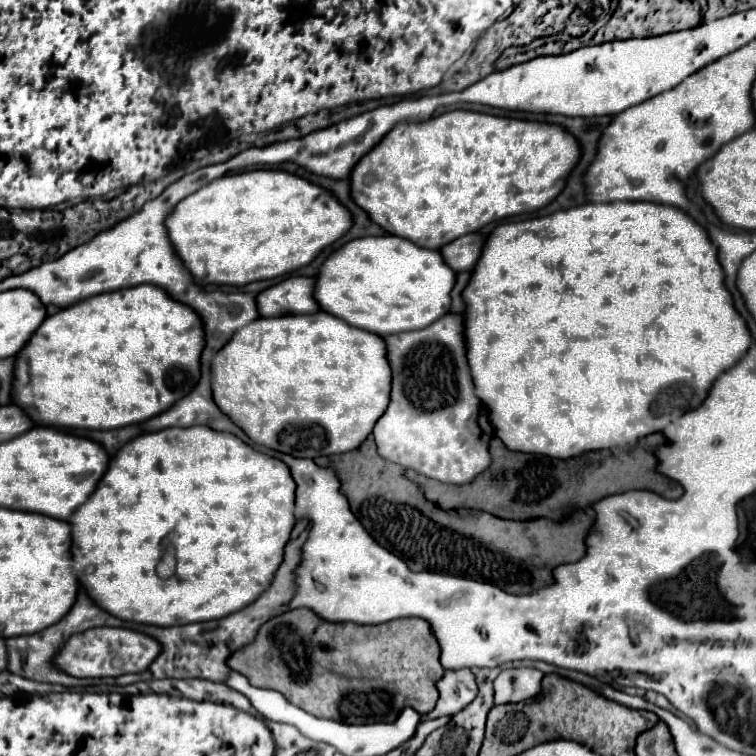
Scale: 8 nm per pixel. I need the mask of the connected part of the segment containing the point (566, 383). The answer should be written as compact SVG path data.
M614 201L584 203L568 211L556 211L546 217L526 221L500 223L492 229L482 247L482 255L472 269L470 281L462 291L464 297L464 341L466 357L474 383L474 393L488 411L494 435L502 439L508 451L534 453L552 459L570 459L588 451L612 449L628 445L650 433L662 431L668 423L698 407L706 399L706 391L714 379L730 369L750 349L752 337L744 319L732 305L732 295L724 287L722 267L718 267L718 251L710 243L706 231L686 213L670 205L646 201Z

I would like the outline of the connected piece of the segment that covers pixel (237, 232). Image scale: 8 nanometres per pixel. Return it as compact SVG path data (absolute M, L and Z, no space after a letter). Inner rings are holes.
M248 171L248 173L238 173L238 175L226 175L226 177L220 177L220 179L214 179L212 183L204 185L202 189L198 189L196 193L188 195L186 199L182 199L168 215L166 215L166 221L164 221L164 227L166 227L166 233L168 233L168 239L176 251L176 255L180 257L180 261L184 263L184 267L190 271L190 275L194 277L194 283L198 285L234 285L234 287L244 287L252 281L262 281L262 279L274 279L274 277L282 277L286 273L292 273L304 265L308 265L324 247L332 245L336 239L340 239L350 227L352 227L352 219L350 219L350 213L344 205L338 203L338 199L324 191L322 187L318 185L312 185L310 181L306 179L300 179L296 175L290 175L290 173L284 173L284 171Z

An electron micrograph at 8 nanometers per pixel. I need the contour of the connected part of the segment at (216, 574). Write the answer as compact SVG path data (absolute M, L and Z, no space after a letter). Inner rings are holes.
M206 425L200 427L170 427L156 433L144 433L128 441L112 459L108 465L106 475L98 481L94 493L70 515L68 523L72 525L72 569L76 575L76 581L80 587L86 589L88 597L106 613L116 615L122 621L134 621L144 625L158 625L158 627L170 627L170 625L182 625L182 623L196 623L196 621L210 621L220 619L222 615L230 615L246 603L254 601L266 587L270 585L270 575L274 575L274 567L282 563L282 543L290 537L290 531L294 527L294 481L290 479L290 469L274 457L268 457L264 453L254 451L244 441L230 433L218 433ZM166 539L175 550L176 570L170 579L160 579L156 575L156 565L162 559L166 551L164 541Z

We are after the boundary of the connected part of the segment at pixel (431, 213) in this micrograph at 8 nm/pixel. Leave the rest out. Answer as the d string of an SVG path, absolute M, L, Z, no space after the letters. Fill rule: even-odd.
M448 111L448 113L442 113L442 115L432 117L428 121L418 121L418 123L402 121L402 123L398 123L390 133L384 135L384 139L378 145L374 145L360 159L360 163L354 165L354 169L350 171L350 187L352 187L354 203L358 203L358 207L362 207L368 213L368 217L376 225L380 225L384 231L388 231L390 235L396 235L396 237L408 239L408 241L416 243L418 247L438 251L446 243L450 243L450 241L454 241L462 235L474 233L474 231L482 229L488 223L494 223L494 221L500 221L500 219L506 219L506 217L514 217L514 215L532 213L532 211L538 211L538 209L546 207L562 191L562 187L566 183L566 177L574 169L578 159L580 159L578 141L558 125L546 125L546 123L536 123L536 121L518 121L518 119L494 117L494 115L472 113L472 111Z

